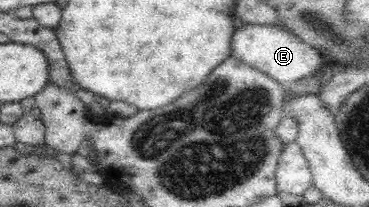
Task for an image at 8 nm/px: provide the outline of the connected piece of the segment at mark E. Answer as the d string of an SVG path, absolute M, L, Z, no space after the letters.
M243 23L241 27L233 29L229 45L230 55L266 73L285 87L302 77L315 74L327 62L325 56L286 31L280 24Z

